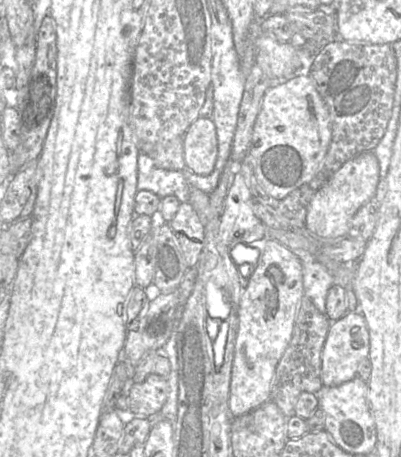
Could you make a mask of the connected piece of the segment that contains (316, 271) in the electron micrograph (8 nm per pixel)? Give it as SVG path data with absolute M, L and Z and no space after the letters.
M291 250L302 263L303 289L306 296L316 307L325 314L326 297L334 278L327 268L316 257L305 250Z

